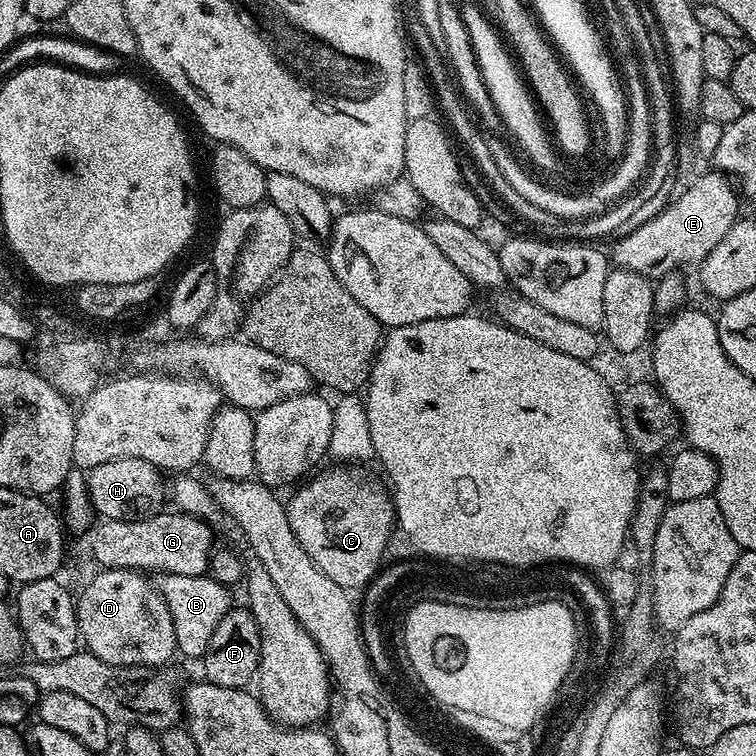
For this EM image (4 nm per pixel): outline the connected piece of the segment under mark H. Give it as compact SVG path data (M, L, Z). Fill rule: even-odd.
M114 458L114 462L102 462L102 466L87 469L88 494L95 515L106 520L144 520L148 516L157 516L166 508L166 480L164 484L163 478L161 469L142 458Z

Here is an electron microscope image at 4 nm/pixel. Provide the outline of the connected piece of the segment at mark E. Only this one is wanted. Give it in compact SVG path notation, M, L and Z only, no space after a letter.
M707 171L673 204L672 201L665 203L664 209L655 217L645 219L644 224L638 225L633 232L625 231L619 237L621 240L617 242L616 249L610 252L615 267L634 270L634 274L649 278L659 278L675 273L683 264L699 266L702 263L706 254L710 254L710 250L718 246L719 240L726 235L726 230L730 230L730 226L734 226L741 215L741 197L733 181L722 172Z

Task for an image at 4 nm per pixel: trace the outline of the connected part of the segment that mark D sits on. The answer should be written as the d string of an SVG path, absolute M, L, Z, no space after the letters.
M105 568L97 571L95 575L93 575L92 580L89 581L87 585L79 589L78 599L76 600L76 621L80 627L80 639L83 647L87 649L87 651L96 655L102 662L123 664L124 666L134 666L135 664L140 664L143 668L160 668L161 666L164 666L164 663L166 663L172 655L174 657L177 655L178 649L176 647L176 631L174 630L174 622L170 616L170 610L162 598L159 587L157 587L153 581L151 584L151 582L144 576L147 575L141 574L139 571L131 568Z

